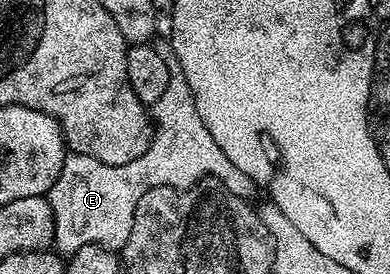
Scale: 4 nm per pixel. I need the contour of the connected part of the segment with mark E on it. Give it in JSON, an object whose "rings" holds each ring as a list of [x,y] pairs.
{"rings":[[[172,47],[161,48],[163,58],[167,62],[169,81],[167,90],[159,97],[159,102],[151,106],[151,124],[153,139],[149,141],[147,150],[143,155],[126,164],[104,164],[94,156],[79,156],[76,154],[66,155],[65,164],[47,193],[49,205],[53,207],[54,213],[65,212],[65,224],[69,228],[58,227],[55,232],[55,248],[58,253],[72,254],[78,252],[88,244],[100,244],[102,248],[119,250],[127,242],[127,234],[131,234],[131,222],[135,218],[135,206],[147,190],[155,186],[171,186],[172,188],[190,188],[192,184],[198,184],[200,180],[212,178],[221,181],[231,190],[231,194],[252,197],[255,185],[219,146],[215,146],[215,138],[203,126],[203,118],[199,118],[199,110],[195,110],[195,98],[191,94],[191,86],[187,86],[187,78],[183,78],[183,66],[173,56]]]}

